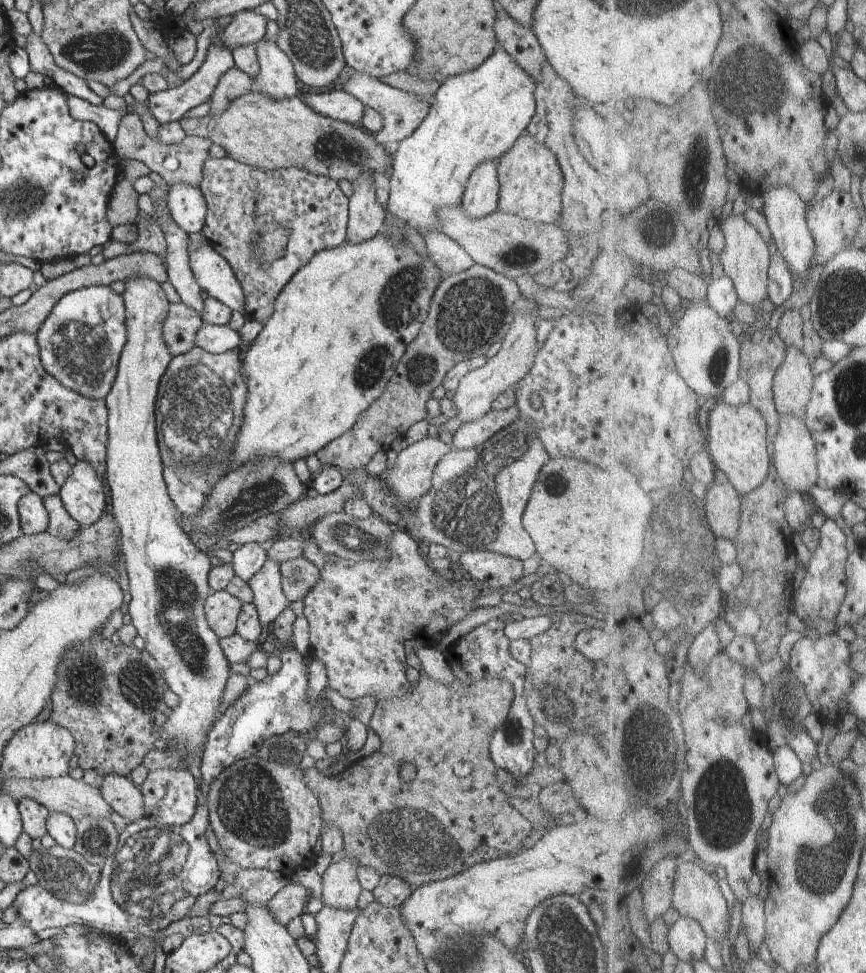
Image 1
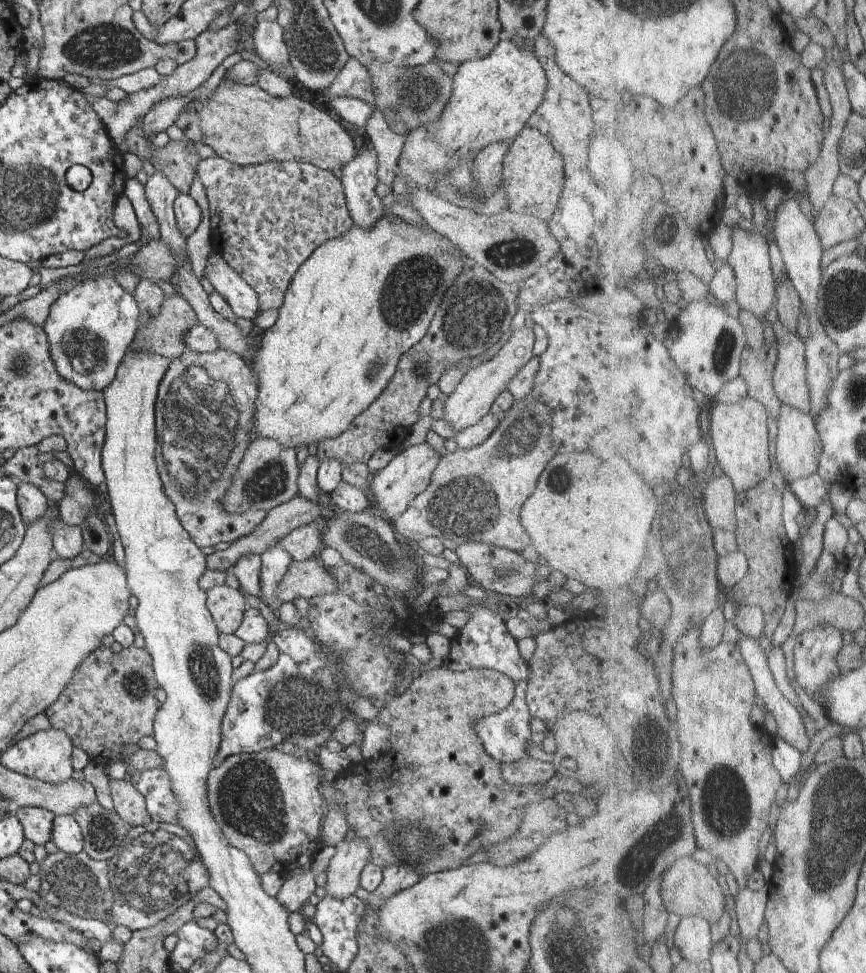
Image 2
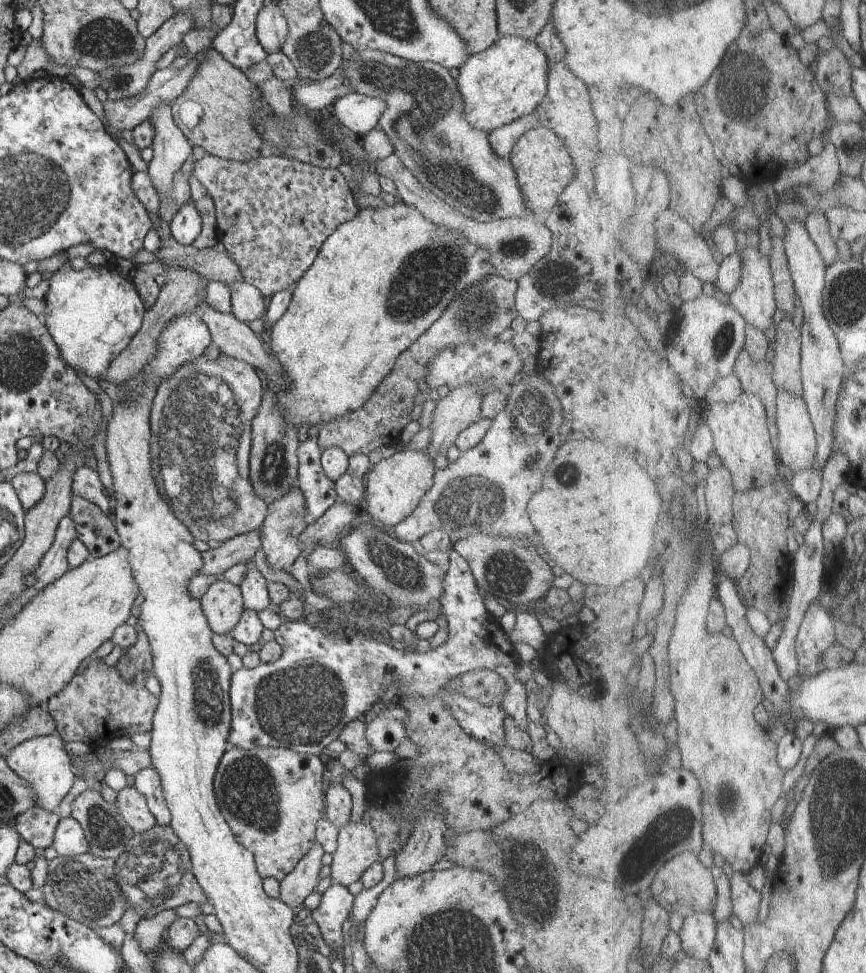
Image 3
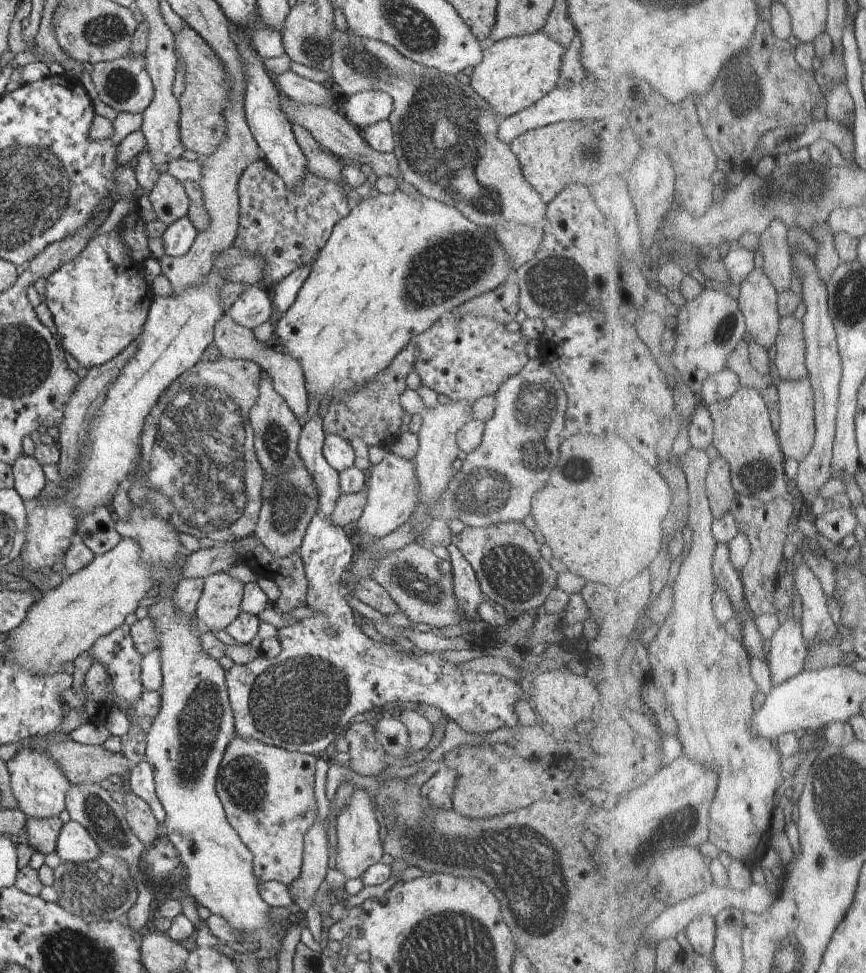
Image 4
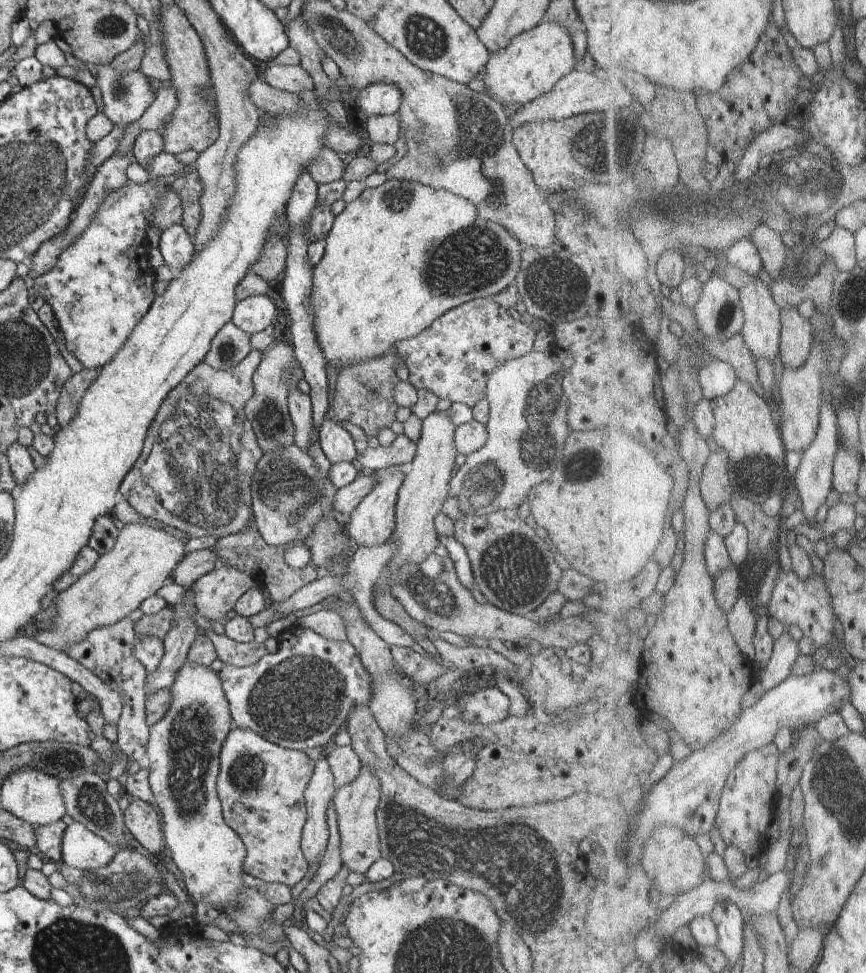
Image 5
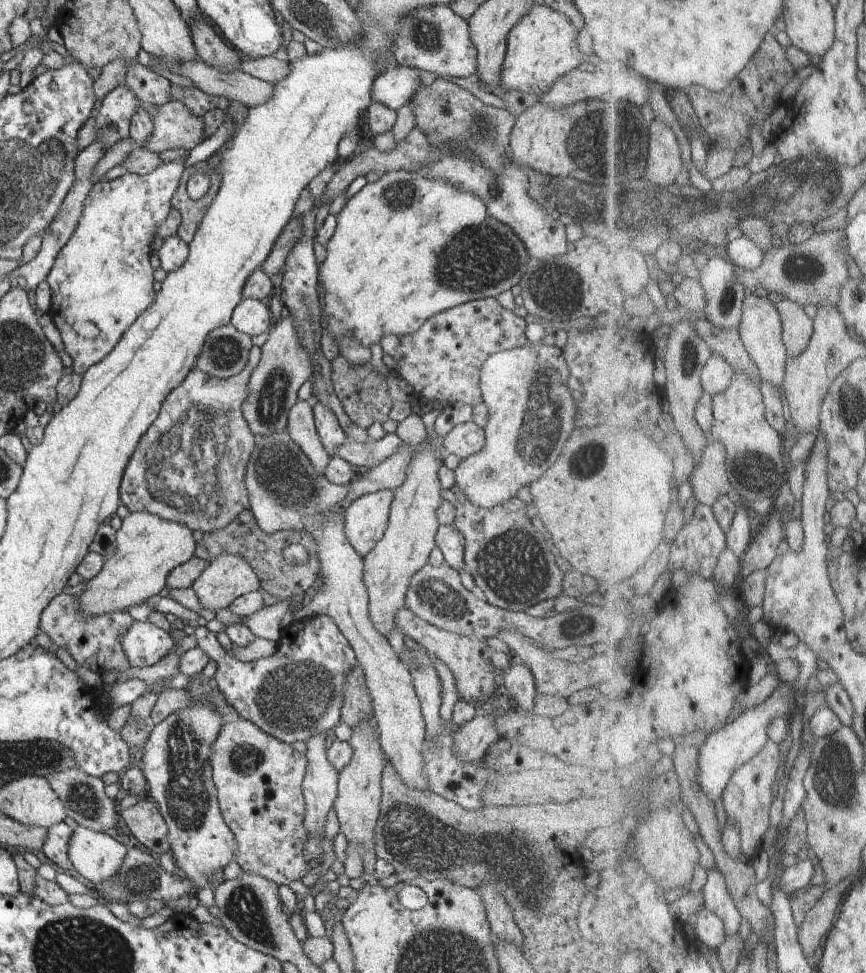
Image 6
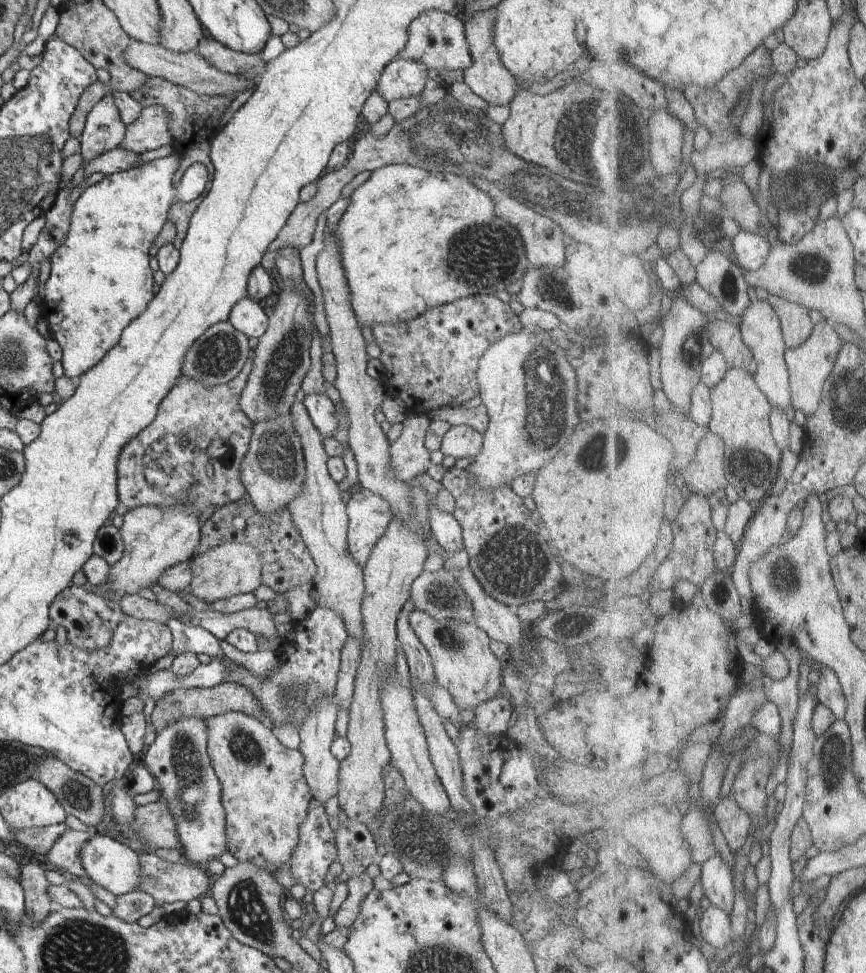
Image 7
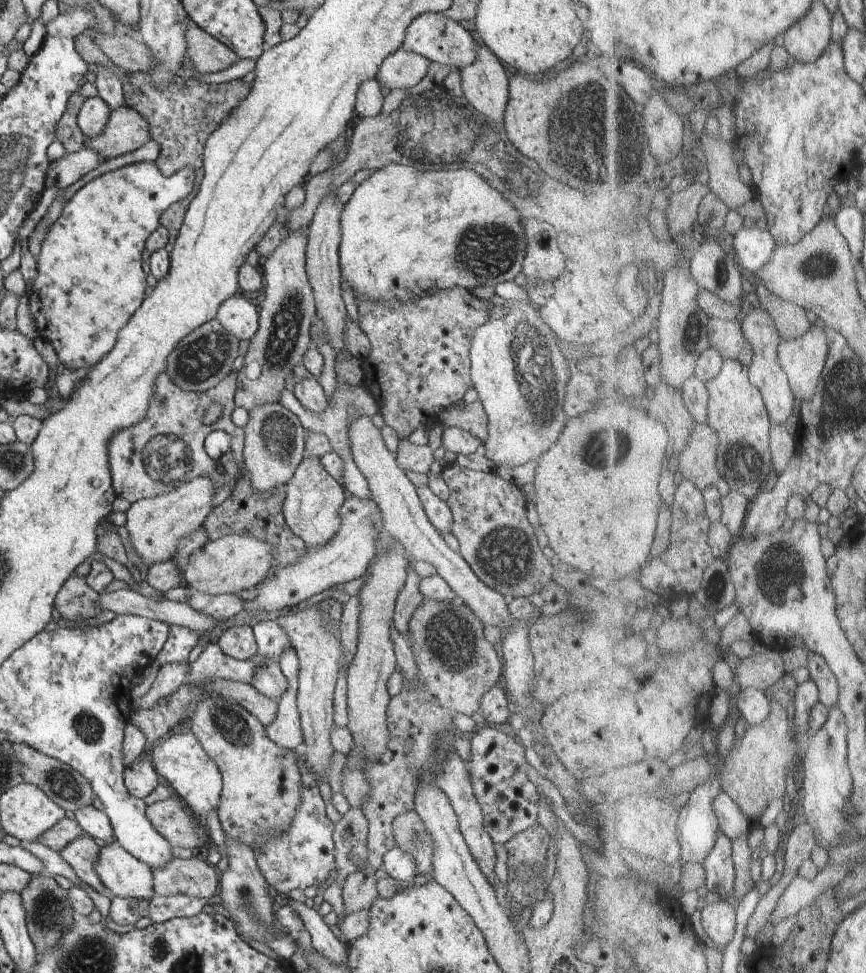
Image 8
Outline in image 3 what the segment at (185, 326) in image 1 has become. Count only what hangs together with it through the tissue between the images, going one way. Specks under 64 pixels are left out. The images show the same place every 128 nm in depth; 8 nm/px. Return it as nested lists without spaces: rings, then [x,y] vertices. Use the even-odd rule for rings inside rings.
[[[141,249],[134,259],[135,260],[132,261],[135,265],[160,261],[164,270],[167,272],[167,282],[166,286],[160,289],[154,307],[146,310],[140,330],[138,330],[136,335],[130,340],[130,344],[126,346],[126,349],[122,350],[122,353],[118,354],[118,356],[112,360],[112,363],[108,366],[108,370],[102,374],[102,381],[99,382],[103,386],[109,383],[123,385],[143,371],[146,362],[150,362],[150,360],[156,356],[156,338],[160,336],[160,330],[164,330],[164,326],[166,326],[172,318],[176,318],[176,316],[180,316],[180,314],[193,312],[197,309],[201,301],[205,301],[205,288],[207,286],[203,286],[204,284],[200,278],[200,274],[202,274],[200,269],[188,270],[188,268],[178,268],[178,266],[166,264],[166,262],[161,260],[161,257],[144,249]]]

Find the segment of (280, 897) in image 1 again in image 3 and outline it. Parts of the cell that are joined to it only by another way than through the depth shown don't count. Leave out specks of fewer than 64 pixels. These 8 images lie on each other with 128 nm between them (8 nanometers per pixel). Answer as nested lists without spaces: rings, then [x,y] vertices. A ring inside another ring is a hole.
[[[315,841],[291,873],[279,882],[281,902],[295,911],[304,905],[304,900],[320,883],[320,871],[324,866],[322,864],[323,855],[323,849]]]

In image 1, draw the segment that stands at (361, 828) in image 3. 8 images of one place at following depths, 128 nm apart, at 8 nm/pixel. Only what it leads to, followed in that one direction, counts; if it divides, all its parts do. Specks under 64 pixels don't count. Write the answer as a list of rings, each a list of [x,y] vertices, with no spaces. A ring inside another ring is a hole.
[[[346,856],[331,863],[322,876],[322,897],[325,906],[336,910],[354,910],[359,907],[362,886],[358,881],[360,862]]]

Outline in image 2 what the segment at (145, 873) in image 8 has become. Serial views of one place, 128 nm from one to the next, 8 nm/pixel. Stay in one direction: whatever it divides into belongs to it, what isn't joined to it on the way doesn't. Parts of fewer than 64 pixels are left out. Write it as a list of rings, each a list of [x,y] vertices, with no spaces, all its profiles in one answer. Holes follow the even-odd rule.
[[[56,815],[51,840],[65,854],[78,854],[84,850],[82,830],[72,815]]]

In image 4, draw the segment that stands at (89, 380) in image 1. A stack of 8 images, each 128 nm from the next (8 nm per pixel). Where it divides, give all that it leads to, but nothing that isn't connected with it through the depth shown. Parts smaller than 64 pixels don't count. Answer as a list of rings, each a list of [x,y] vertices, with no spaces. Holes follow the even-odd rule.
[[[125,217],[110,232],[90,240],[72,262],[46,277],[44,296],[56,323],[56,340],[87,370],[109,362],[139,339],[153,302],[152,289],[142,275],[144,261],[132,258],[120,238],[124,224]]]

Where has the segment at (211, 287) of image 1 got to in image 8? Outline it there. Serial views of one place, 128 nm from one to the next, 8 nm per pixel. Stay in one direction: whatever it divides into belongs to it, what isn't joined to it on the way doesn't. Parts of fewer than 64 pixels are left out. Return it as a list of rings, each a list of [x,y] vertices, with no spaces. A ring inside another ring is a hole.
[[[241,292],[227,298],[217,310],[216,320],[234,337],[251,339],[259,327],[259,310]]]

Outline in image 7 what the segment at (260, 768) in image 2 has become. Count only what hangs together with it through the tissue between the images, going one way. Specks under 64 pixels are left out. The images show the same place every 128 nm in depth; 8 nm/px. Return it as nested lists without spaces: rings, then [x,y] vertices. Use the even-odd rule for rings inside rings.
[[[228,711],[206,718],[207,755],[221,784],[221,803],[225,810],[227,850],[239,862],[252,863],[264,872],[276,873],[286,865],[299,842],[299,828],[312,802],[303,773],[305,763],[299,749],[289,749],[276,738],[271,727],[240,711]]]

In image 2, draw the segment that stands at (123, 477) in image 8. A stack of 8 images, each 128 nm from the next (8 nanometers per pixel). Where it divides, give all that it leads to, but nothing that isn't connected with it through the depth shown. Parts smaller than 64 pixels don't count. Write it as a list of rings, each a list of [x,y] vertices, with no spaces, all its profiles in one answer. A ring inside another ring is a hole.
[[[222,349],[212,353],[185,351],[180,357],[171,360],[160,382],[155,403],[157,470],[164,492],[175,507],[176,518],[200,549],[216,546],[220,542],[232,543],[256,530],[267,516],[264,510],[246,510],[240,515],[226,514],[222,500],[255,436],[252,426],[256,398],[259,398],[258,380],[251,363],[234,352]]]

